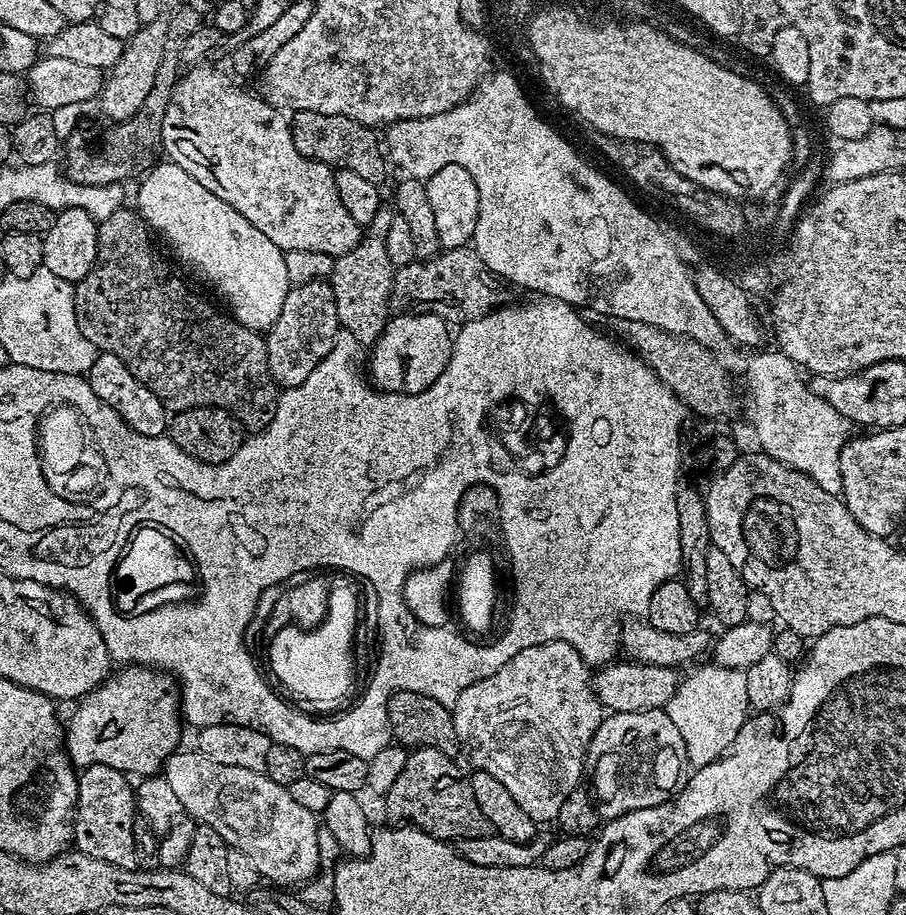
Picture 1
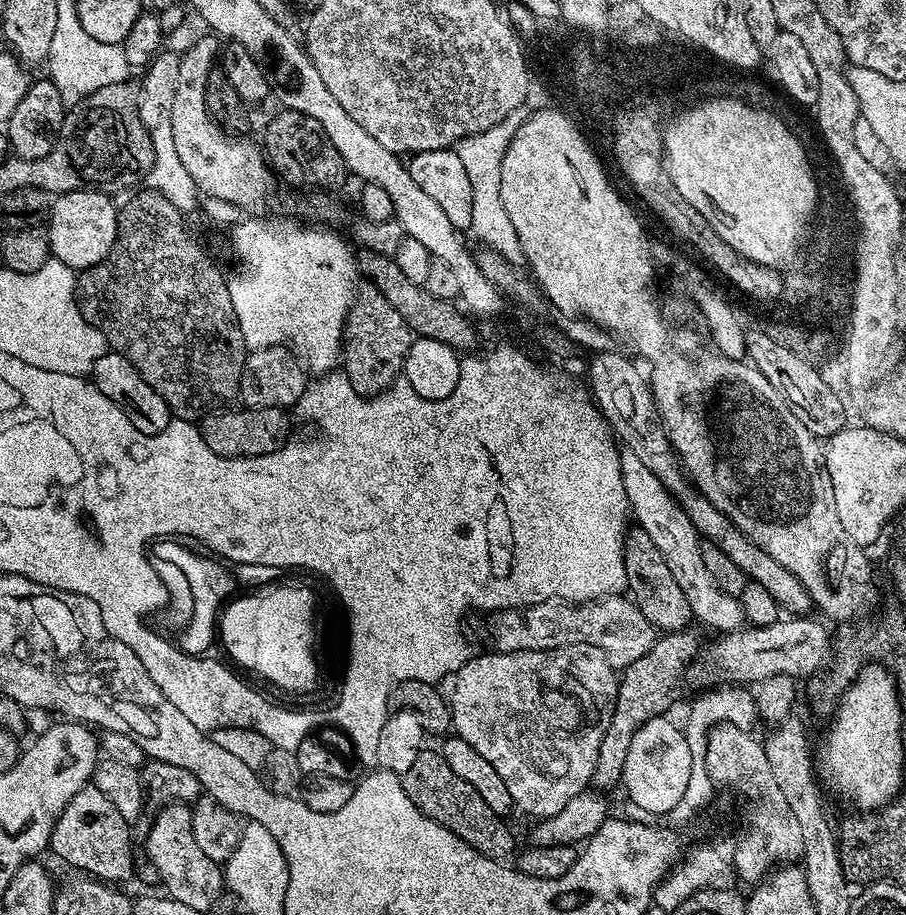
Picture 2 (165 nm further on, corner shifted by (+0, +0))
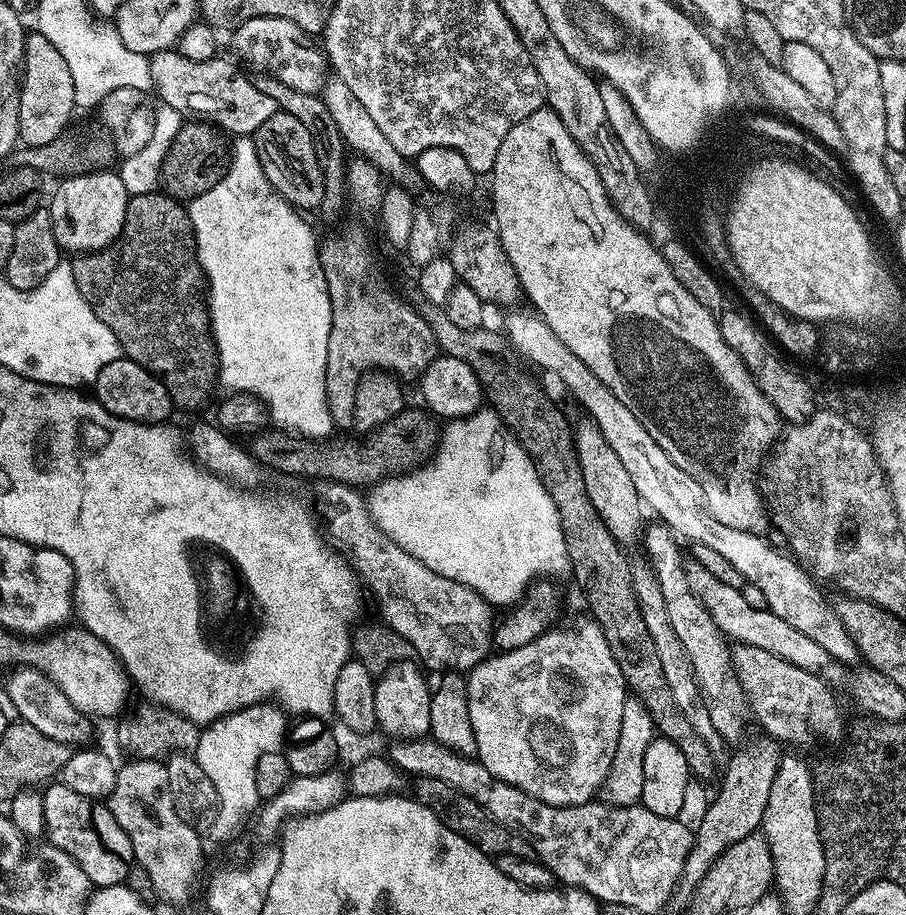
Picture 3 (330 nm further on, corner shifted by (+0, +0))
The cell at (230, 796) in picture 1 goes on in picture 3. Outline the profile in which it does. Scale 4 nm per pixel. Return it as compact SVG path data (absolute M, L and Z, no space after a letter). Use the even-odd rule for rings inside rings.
M17 666L7 673L8 680L3 681L6 694L16 707L19 719L25 724L34 726L34 730L46 734L46 738L54 738L54 742L62 742L69 746L84 746L92 736L93 721L66 698L59 686L45 672L37 668Z

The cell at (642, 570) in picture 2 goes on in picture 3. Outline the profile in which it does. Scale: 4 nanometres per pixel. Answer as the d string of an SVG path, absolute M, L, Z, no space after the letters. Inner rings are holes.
M591 418L575 421L574 443L578 466L582 470L582 482L586 486L586 494L590 498L590 506L594 508L604 527L615 536L617 544L639 545L642 540L642 523L640 524L640 512L642 513L642 501L638 490L634 490L634 482L630 482L630 474L618 459L618 454L610 447L610 442L602 434L602 430Z

